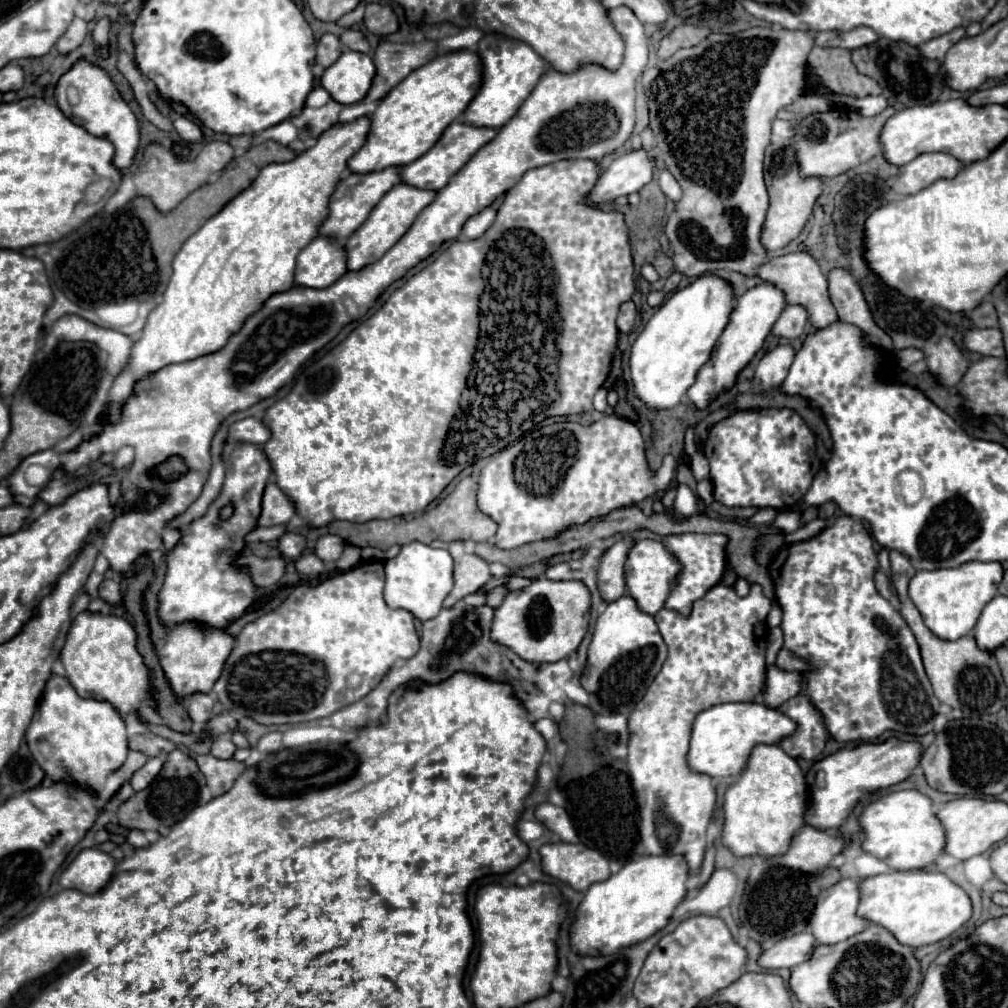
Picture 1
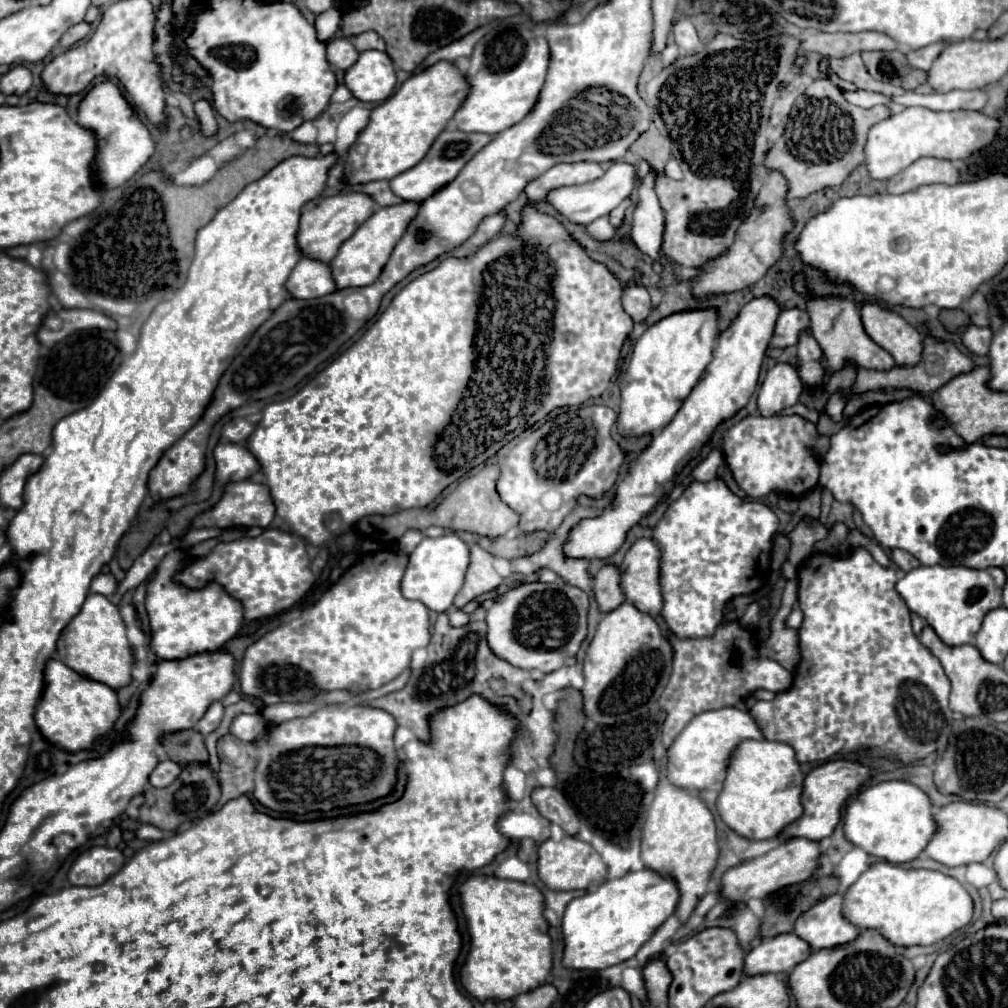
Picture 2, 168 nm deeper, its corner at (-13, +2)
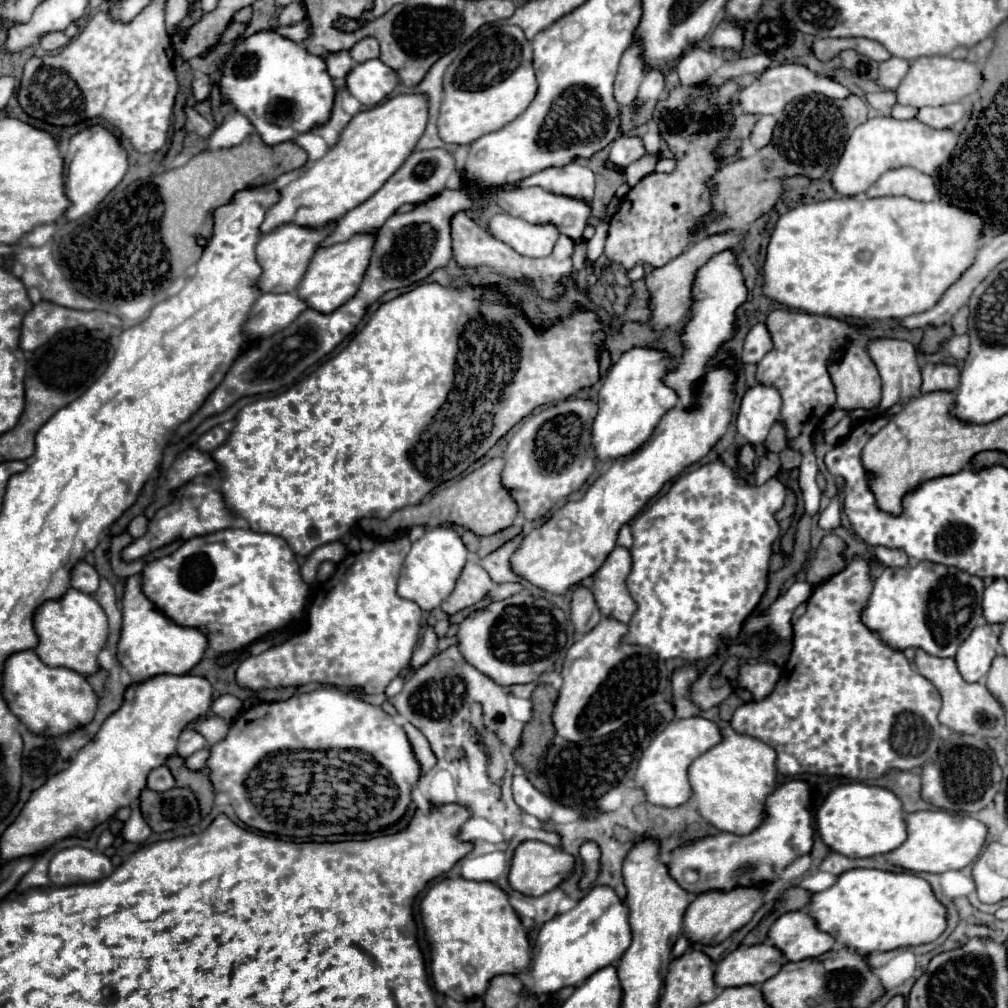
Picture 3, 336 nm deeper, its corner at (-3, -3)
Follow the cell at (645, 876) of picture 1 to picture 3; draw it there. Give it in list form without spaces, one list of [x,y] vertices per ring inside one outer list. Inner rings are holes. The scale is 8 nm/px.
[[[594,886],[572,910],[558,914],[540,928],[536,946],[532,950],[532,992],[548,994],[564,986],[582,984],[590,972],[598,972],[598,968],[606,968],[606,964],[620,960],[630,946],[630,940],[632,932],[626,904],[618,900],[612,888]]]

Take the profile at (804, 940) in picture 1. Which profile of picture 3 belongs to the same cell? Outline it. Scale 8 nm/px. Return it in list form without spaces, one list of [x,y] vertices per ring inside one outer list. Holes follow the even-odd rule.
[[[774,944],[740,946],[716,966],[716,984],[720,988],[764,984],[770,976],[778,974],[784,956],[774,948]]]

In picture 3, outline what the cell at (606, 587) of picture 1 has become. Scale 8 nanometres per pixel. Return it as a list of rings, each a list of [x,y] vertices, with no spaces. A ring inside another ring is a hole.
[[[578,586],[574,590],[570,618],[572,618],[576,632],[580,632],[580,634],[590,632],[602,620],[602,612],[598,612],[598,604],[594,600],[594,594],[588,588]]]

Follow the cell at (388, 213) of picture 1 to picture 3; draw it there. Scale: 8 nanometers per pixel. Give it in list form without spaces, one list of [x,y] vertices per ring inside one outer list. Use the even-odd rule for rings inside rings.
[[[376,232],[368,234],[354,234],[350,240],[332,244],[328,248],[320,248],[314,258],[310,260],[308,272],[304,274],[300,286],[298,286],[298,296],[308,302],[310,308],[318,312],[332,312],[344,302],[348,302],[356,292],[358,284],[362,282],[362,276],[366,274],[366,264],[370,264],[370,248],[374,248],[374,236]]]

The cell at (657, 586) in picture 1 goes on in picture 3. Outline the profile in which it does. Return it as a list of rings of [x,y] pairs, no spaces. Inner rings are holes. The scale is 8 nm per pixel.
[[[616,546],[594,576],[594,596],[602,614],[614,616],[624,624],[628,624],[630,616],[638,610],[630,590],[626,588],[630,568],[630,550]]]

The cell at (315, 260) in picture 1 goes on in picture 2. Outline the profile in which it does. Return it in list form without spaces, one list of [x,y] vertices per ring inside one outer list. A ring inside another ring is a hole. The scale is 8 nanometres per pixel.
[[[300,259],[286,281],[286,291],[292,299],[316,299],[334,293],[336,285],[328,265],[312,259]]]

